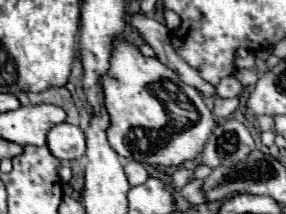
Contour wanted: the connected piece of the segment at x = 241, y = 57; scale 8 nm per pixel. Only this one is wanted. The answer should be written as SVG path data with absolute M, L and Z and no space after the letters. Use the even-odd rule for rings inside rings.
M238 49L238 51L236 51L236 65L238 65L238 67L248 67L248 69L252 69L254 63L256 63L256 57L254 57L254 53L252 53L250 49Z

